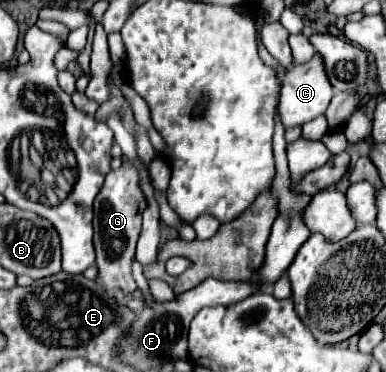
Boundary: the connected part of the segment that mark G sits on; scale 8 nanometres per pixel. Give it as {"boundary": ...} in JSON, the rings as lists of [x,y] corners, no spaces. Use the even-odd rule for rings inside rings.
{"boundary":[[[121,156],[123,164],[119,170],[111,170],[103,182],[103,190],[95,198],[95,250],[97,250],[97,268],[99,278],[105,286],[105,290],[121,288],[123,292],[135,292],[137,284],[133,280],[131,264],[135,258],[135,244],[141,232],[141,214],[147,208],[147,200],[143,196],[143,190],[139,186],[139,174],[135,164]]]}

